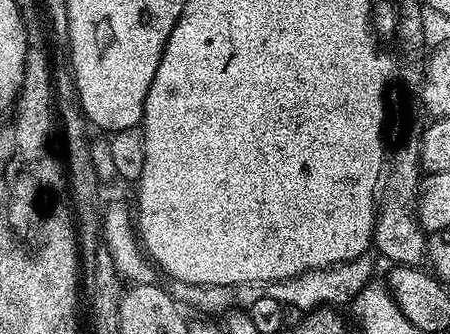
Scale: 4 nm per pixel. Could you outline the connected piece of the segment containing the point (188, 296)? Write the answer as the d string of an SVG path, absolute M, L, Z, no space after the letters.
M363 254L358 259L352 259L346 263L337 263L333 267L315 269L290 279L284 279L278 283L267 283L261 286L255 283L243 283L235 288L224 287L223 285L203 285L200 287L190 283L174 282L172 284L173 287L171 287L171 294L178 303L186 308L194 307L195 310L202 311L205 314L202 316L205 317L217 317L213 315L224 316L227 309L232 308L234 304L238 308L247 309L259 297L271 297L275 301L282 303L284 307L295 305L295 309L306 313L315 310L317 307L340 308L342 306L341 303L345 303L345 305L352 304L354 297L363 288L368 287L374 278L373 263L369 258L368 254Z

